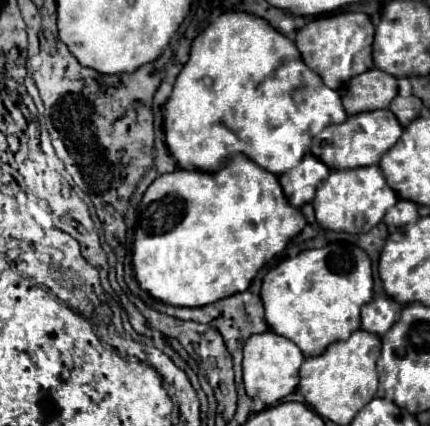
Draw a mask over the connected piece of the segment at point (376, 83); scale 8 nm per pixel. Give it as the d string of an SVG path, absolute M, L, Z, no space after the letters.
M370 69L354 79L350 79L342 91L342 103L348 115L388 109L390 101L398 95L396 77L382 73L380 69Z

